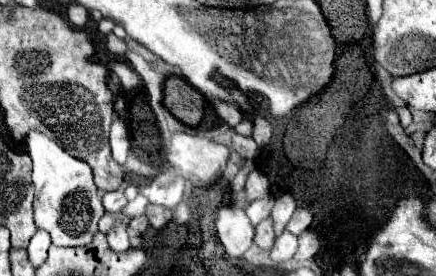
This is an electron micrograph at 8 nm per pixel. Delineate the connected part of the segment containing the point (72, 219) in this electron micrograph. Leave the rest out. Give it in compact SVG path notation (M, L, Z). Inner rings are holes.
M31 131L25 139L25 147L29 157L33 159L33 185L35 185L35 225L39 229L45 229L51 235L53 245L59 247L81 247L93 241L93 235L99 231L97 223L103 217L105 209L101 205L101 197L97 193L97 187L93 183L91 167L75 157L71 157L67 151L63 151L53 139L39 131Z

